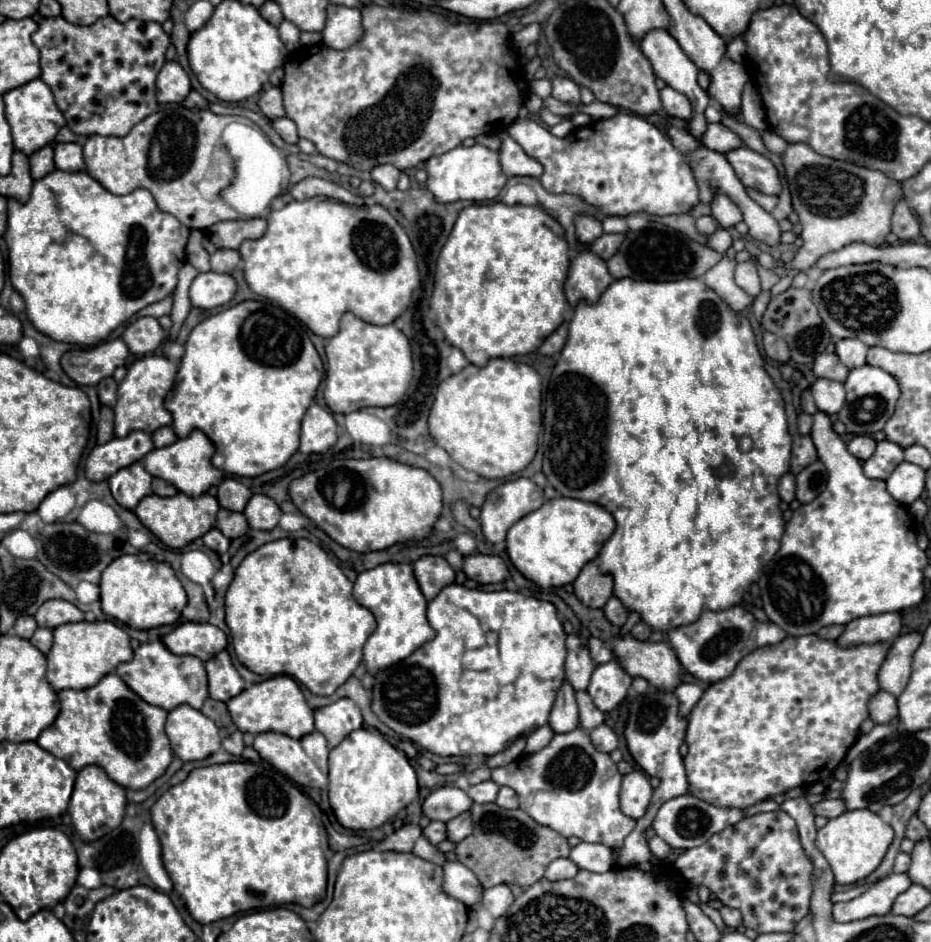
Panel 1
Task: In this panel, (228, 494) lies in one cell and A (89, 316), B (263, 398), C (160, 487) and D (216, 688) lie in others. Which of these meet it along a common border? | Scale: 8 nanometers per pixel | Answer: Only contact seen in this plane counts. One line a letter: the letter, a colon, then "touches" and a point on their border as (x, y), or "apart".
A: apart
B: touches (232, 476)
C: apart
D: apart

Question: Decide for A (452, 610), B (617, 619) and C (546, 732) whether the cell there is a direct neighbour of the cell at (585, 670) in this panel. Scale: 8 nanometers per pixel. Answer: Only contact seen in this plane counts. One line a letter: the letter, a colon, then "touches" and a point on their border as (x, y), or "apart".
A: touches (565, 657)
B: apart
C: apart

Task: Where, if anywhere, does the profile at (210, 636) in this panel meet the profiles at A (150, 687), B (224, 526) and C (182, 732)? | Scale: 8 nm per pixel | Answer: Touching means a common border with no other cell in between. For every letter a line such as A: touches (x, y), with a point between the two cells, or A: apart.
A: touches (181, 654)
B: apart
C: apart

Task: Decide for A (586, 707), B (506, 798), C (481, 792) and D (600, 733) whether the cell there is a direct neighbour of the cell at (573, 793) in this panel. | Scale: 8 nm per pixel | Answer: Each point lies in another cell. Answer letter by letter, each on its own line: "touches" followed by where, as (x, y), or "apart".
A: touches (583, 728)
B: touches (514, 792)
C: touches (494, 782)
D: touches (595, 746)

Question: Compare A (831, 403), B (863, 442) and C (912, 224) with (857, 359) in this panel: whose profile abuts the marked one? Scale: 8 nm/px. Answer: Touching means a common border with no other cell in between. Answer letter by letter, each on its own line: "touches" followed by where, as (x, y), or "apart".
A: apart
B: apart
C: apart

